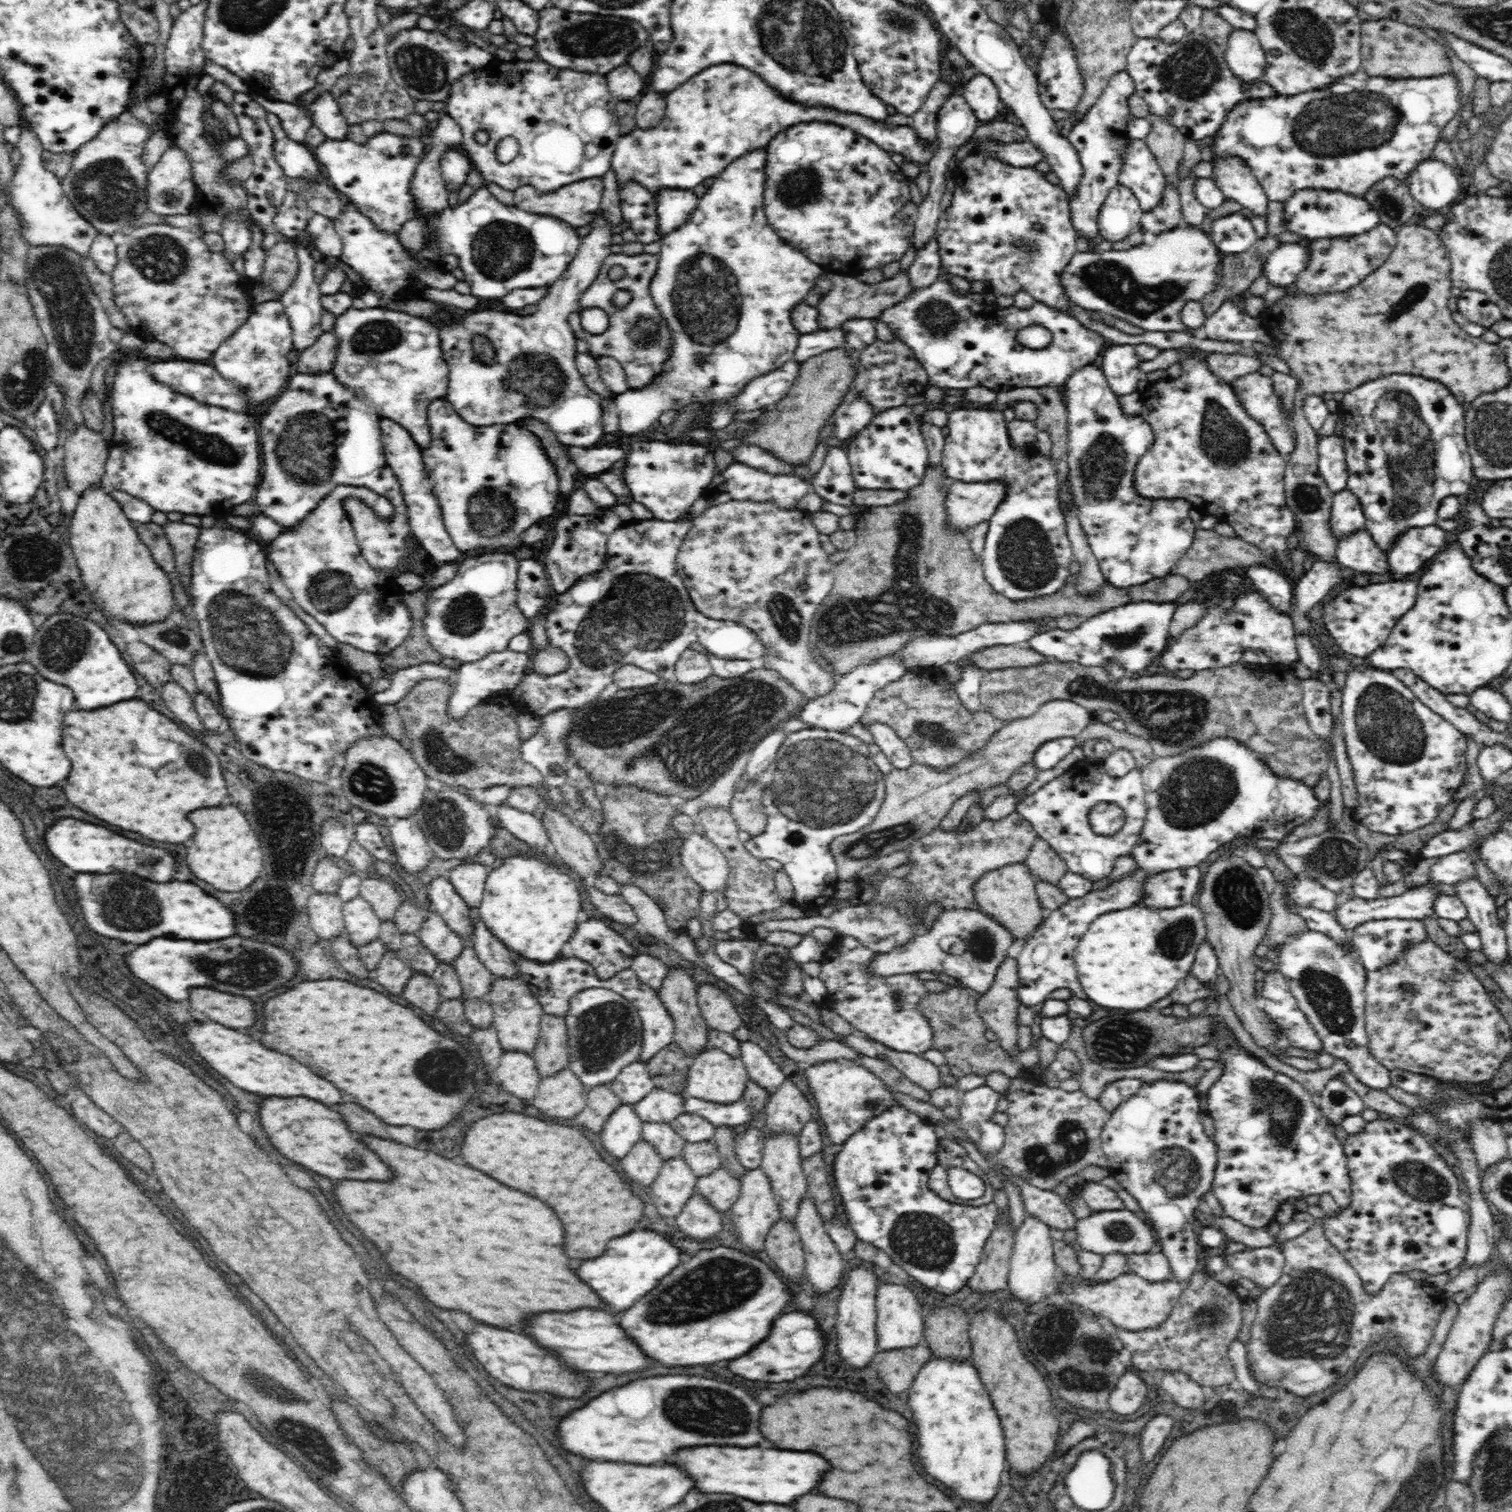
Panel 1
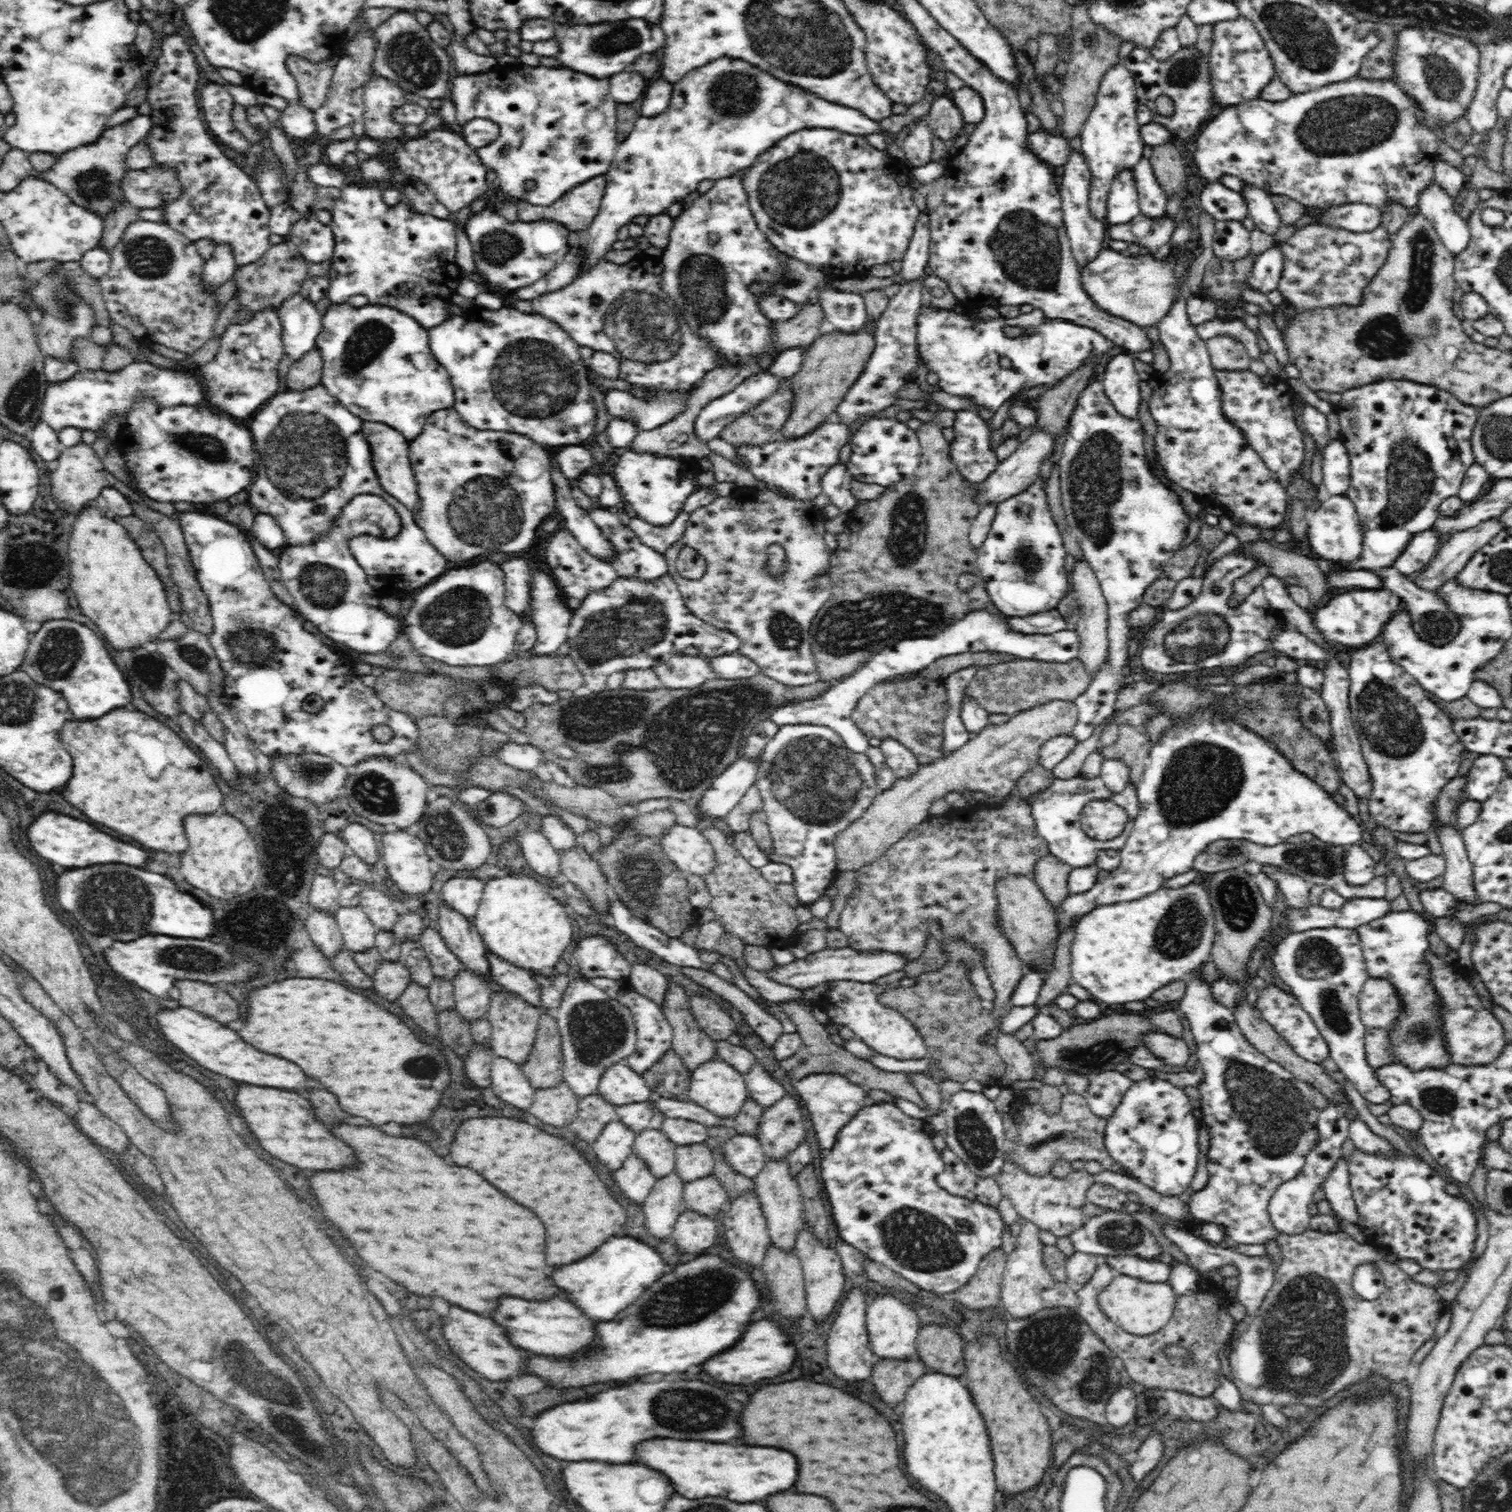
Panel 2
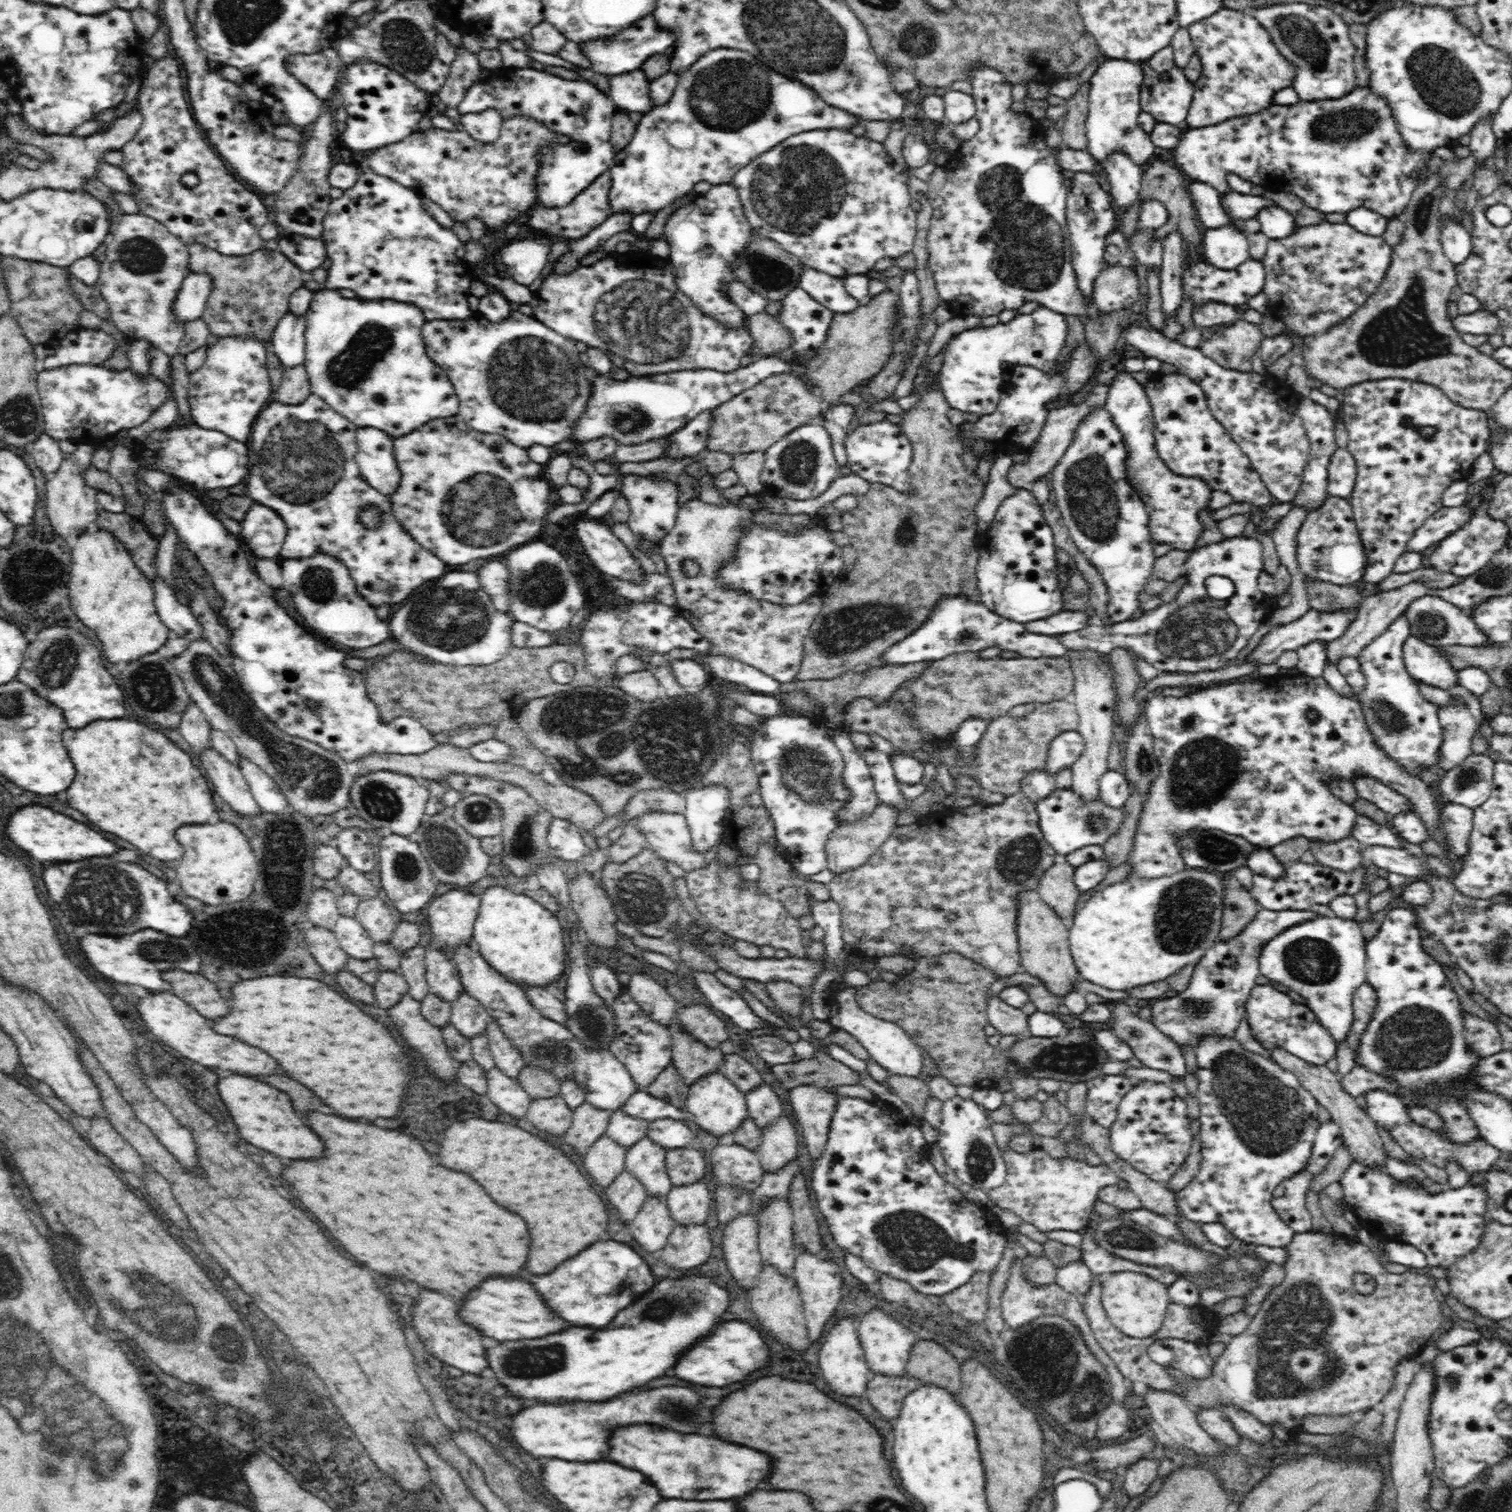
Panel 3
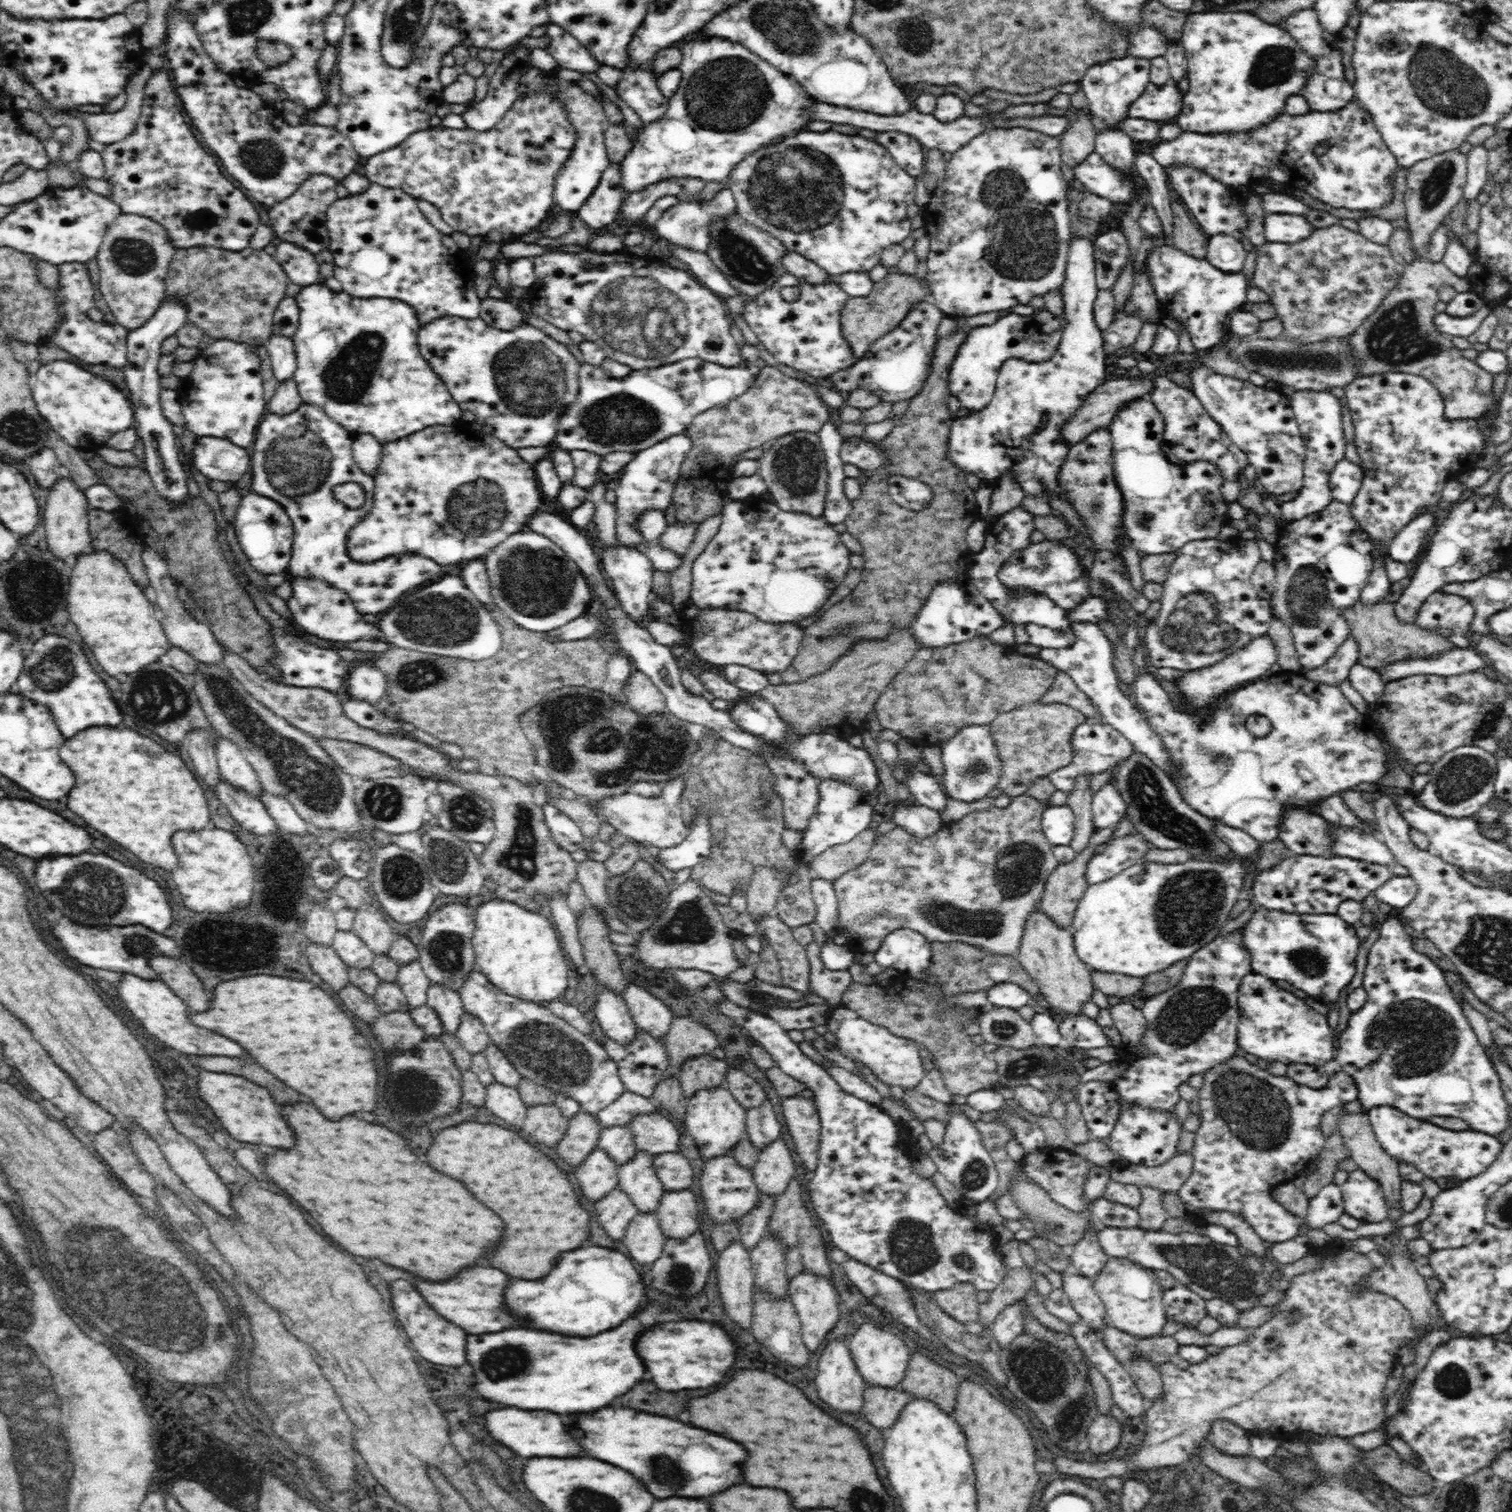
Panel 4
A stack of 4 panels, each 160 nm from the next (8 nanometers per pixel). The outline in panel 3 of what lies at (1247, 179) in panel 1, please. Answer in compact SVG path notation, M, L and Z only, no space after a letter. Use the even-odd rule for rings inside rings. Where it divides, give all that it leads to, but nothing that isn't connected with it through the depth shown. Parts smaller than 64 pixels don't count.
M1276 204L1264 206L1256 217L1258 217L1261 232L1269 239L1286 238L1298 227L1294 222L1294 215Z

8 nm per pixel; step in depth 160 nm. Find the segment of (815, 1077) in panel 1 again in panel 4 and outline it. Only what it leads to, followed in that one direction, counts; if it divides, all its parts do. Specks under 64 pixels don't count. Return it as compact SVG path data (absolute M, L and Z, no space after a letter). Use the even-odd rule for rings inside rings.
M791 1095L783 1098L781 1104L786 1128L796 1146L796 1154L810 1175L818 1164L821 1141L821 1116L818 1115L816 1101Z

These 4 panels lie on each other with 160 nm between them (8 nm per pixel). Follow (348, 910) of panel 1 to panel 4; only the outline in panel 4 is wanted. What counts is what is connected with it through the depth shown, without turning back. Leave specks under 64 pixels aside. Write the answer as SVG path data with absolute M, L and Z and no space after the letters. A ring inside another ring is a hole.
M337 930L332 946L347 967L371 968L375 954L352 930Z

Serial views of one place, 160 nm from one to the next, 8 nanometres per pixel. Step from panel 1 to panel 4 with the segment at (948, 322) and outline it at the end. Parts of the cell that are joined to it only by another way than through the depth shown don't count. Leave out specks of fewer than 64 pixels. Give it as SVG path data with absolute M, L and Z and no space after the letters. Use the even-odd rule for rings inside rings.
M1047 310L1030 315L1009 313L998 317L993 324L974 327L959 344L951 362L947 385L950 394L971 412L985 409L992 400L1001 366L1008 360L1020 359L1031 363L1048 361L1061 344L1062 320Z

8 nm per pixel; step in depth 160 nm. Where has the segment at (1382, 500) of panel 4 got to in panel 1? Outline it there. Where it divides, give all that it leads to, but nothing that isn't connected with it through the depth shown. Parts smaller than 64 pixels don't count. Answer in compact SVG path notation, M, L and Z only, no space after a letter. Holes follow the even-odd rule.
M1395 372L1394 374L1382 375L1370 382L1364 382L1360 386L1344 393L1344 397L1339 402L1338 414L1345 419L1346 428L1344 429L1345 461L1348 469L1347 489L1361 500L1362 507L1365 508L1365 527L1370 532L1370 537L1378 548L1385 550L1392 546L1394 538L1411 527L1426 527L1436 525L1442 500L1447 497L1459 497L1468 492L1470 482L1474 478L1473 464L1469 453L1468 443L1465 437L1464 416L1466 406L1458 402L1458 399L1449 391L1449 387L1438 379L1426 378L1424 375L1414 375L1409 372Z

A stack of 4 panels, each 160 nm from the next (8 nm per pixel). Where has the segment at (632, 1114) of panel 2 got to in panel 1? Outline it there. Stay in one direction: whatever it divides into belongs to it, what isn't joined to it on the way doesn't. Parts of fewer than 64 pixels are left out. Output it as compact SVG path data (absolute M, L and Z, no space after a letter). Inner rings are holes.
M655 1087L650 1091L650 1094L647 1094L633 1107L642 1123L671 1123L684 1113L683 1102L685 1096L684 1093L673 1093L667 1089Z

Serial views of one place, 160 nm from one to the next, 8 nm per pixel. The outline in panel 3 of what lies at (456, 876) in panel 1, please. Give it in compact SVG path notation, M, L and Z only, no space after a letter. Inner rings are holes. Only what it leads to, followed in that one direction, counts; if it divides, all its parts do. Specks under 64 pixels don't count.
M454 889L432 900L432 904L428 904L427 915L433 948L450 958L452 956L448 954L450 946L459 941L470 943L480 903L480 896Z

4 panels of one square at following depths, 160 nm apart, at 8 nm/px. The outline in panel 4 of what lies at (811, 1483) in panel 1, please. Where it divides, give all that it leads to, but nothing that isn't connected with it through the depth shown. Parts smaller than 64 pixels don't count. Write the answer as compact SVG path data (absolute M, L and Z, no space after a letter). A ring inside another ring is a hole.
M606 1406L590 1414L578 1414L578 1430L582 1430L582 1438L586 1438L586 1452L590 1458L628 1470L656 1498L700 1498L706 1496L706 1492L712 1494L714 1490L730 1488L742 1480L740 1464L746 1458L746 1450L742 1446L718 1434L690 1428L688 1424L664 1416ZM674 1458L690 1476L674 1476Z

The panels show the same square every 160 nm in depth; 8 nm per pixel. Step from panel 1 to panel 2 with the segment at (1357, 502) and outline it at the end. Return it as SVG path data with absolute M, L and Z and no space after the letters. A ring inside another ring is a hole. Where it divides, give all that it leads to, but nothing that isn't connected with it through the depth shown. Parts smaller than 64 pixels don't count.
M1333 495L1324 500L1318 510L1307 516L1307 523L1308 535L1304 547L1313 557L1330 561L1342 569L1349 568L1360 558L1363 549L1361 518L1346 495Z

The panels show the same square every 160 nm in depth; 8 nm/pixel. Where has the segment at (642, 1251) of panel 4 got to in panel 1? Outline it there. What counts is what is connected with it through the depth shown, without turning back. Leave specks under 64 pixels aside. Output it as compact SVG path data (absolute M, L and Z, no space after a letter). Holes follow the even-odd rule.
M682 1156L664 1161L650 1186L650 1198L658 1212L666 1218L678 1216L686 1202L696 1193L698 1179Z

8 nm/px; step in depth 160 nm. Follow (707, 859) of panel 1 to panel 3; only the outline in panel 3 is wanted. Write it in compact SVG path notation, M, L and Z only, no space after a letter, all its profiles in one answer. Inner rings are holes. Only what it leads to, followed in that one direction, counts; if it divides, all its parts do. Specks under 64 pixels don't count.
M644 813L637 816L637 826L647 838L648 847L665 861L675 862L687 873L704 866L704 854L693 849L693 838L682 813Z

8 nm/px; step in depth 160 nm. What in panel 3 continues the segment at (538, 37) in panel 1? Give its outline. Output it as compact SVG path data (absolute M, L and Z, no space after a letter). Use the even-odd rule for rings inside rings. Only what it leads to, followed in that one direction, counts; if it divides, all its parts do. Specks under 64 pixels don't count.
M651 13L636 23L632 23L624 31L614 34L614 36L604 36L580 43L584 55L591 61L591 72L611 75L619 75L625 72L632 72L641 69L642 64L650 56L657 53L664 53L666 49L673 46L675 42L674 33L670 30L662 29L657 24L657 20Z

